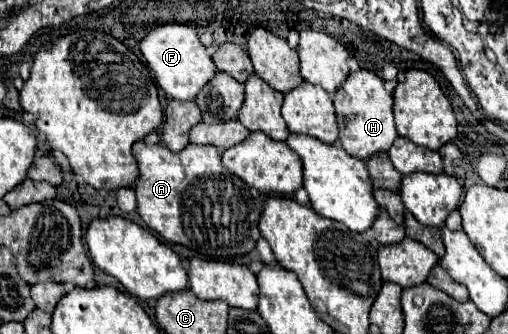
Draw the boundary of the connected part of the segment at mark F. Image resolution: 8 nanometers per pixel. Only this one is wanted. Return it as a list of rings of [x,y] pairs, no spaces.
[[[158,25],[140,43],[140,51],[146,57],[150,69],[156,75],[164,93],[176,101],[194,101],[200,89],[216,75],[216,65],[200,43],[192,25]]]

